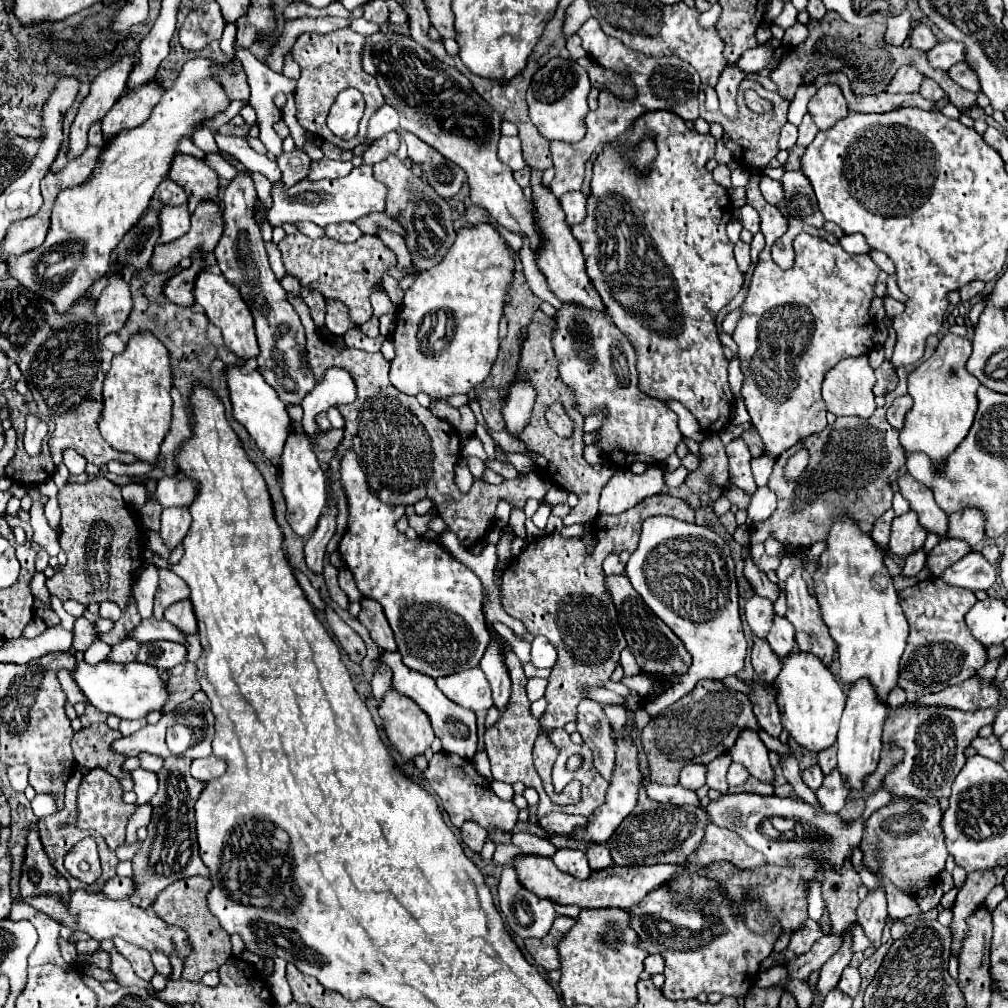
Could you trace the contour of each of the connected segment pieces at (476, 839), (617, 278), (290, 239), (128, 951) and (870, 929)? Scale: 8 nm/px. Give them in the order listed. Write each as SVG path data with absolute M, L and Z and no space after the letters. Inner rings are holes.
M465 822L465 826L461 828L461 838L473 852L481 852L487 840L487 832L477 822Z
M657 110L657 112L647 112L643 114L643 118L637 118L635 124L633 124L633 134L629 136L627 144L621 148L621 150L613 150L609 146L605 146L605 150L597 156L595 164L593 164L593 180L591 180L591 196L587 198L587 218L583 224L579 226L573 226L571 232L573 236L579 240L581 244L581 250L585 254L585 266L587 266L587 274L591 278L591 282L595 284L599 296L603 298L603 304L605 304L605 310L607 314L613 318L615 326L619 326L619 330L625 330L625 334L635 342L635 348L637 348L637 370L639 370L639 390L643 390L645 394L661 400L661 402L667 402L667 400L677 400L681 402L699 422L699 426L703 428L703 432L707 434L717 434L721 432L727 424L729 424L729 418L731 418L731 408L733 408L733 394L729 390L729 382L727 382L727 366L729 366L729 360L725 358L723 354L723 348L721 348L721 342L717 338L717 326L715 326L715 318L719 314L719 310L723 306L727 306L735 294L739 292L741 284L743 284L743 272L737 268L737 262L735 262L735 256L733 256L733 244L729 242L727 234L725 234L725 226L727 222L733 218L733 206L729 202L729 196L727 196L727 190L723 186L719 186L711 172L705 170L705 162L709 158L715 156L715 138L709 136L709 134L697 134L693 128L687 128L687 124L677 116L677 114L671 114L667 110ZM647 132L657 132L657 150L659 150L659 156L657 160L653 162L651 166L651 172L647 176L635 176L635 170L631 166L631 162L627 162L627 158L623 158L625 154L625 148L633 146L643 134Z
M297 232L295 236L285 236L279 244L283 266L287 274L293 274L301 280L303 286L319 290L325 298L341 300L349 306L349 316L357 326L367 322L373 316L373 308L369 304L371 288L381 282L383 272L389 270L397 262L395 254L385 248L385 244L377 236L363 234L359 240L343 244L333 238L311 240L305 234Z
M115 938L113 944L115 944L117 952L131 962L131 966L138 977L146 981L151 980L156 970L153 962L151 962L151 954L145 948L135 946L135 944L129 944L129 942L121 940L121 938Z
M873 890L869 896L859 904L859 924L865 930L867 938L873 942L873 948L877 950L881 946L881 934L887 918L887 900L883 890Z

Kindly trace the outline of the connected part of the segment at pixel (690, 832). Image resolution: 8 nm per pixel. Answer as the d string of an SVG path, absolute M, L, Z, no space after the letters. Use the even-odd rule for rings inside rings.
M645 788L639 790L637 808L619 824L607 840L613 862L619 866L649 866L649 864L683 864L699 850L709 824L709 814L701 806L667 806L651 802Z

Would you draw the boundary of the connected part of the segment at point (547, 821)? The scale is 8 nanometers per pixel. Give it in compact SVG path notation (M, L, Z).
M563 812L559 814L547 814L545 818L541 818L541 828L549 834L559 834L559 836L569 836L573 834L577 828L587 828L587 818L583 816L567 816Z

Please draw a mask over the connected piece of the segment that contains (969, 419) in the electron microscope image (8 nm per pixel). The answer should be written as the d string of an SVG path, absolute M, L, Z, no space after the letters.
M945 334L939 340L935 354L909 374L909 394L913 398L913 408L905 416L899 442L907 452L927 454L937 472L943 472L947 456L953 454L969 434L977 412L977 388L981 382L965 368L969 356L971 342L967 338Z

